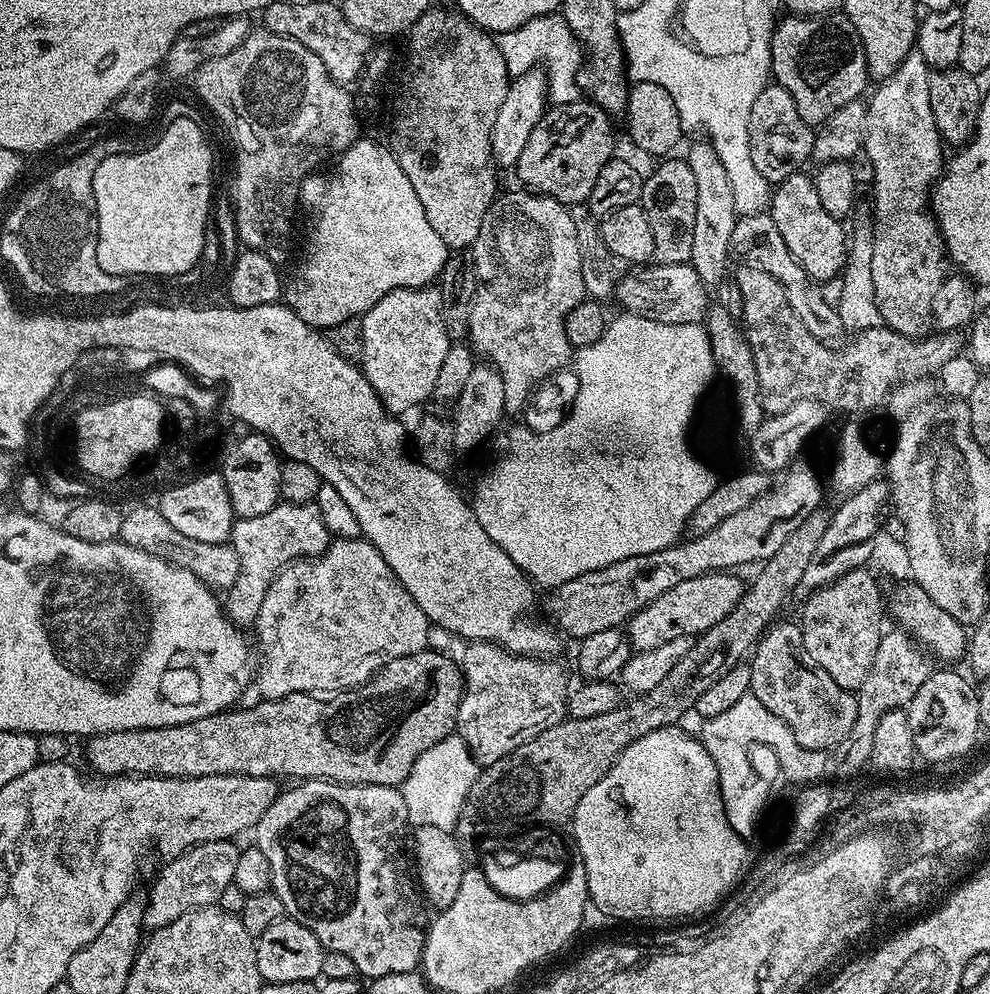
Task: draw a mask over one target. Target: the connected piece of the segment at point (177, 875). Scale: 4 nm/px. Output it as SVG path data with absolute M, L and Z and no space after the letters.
M231 839L207 840L204 844L196 844L188 852L183 852L177 860L167 861L164 868L156 876L152 889L146 895L144 905L144 927L155 930L174 922L174 918L182 918L195 908L207 908L215 905L220 899L222 890L233 884L234 865L238 863L240 848Z

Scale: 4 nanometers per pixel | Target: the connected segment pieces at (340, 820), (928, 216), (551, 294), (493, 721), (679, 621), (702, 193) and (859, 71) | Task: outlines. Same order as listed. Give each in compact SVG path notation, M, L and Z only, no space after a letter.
M305 779L297 784L300 784L297 788L292 788L289 792L281 791L277 795L275 802L269 806L266 814L262 814L262 818L256 823L254 829L255 847L260 848L262 854L266 854L266 859L270 861L271 891L275 892L277 898L282 902L285 913L302 926L306 926L306 930L315 934L324 949L338 954L346 954L346 958L350 958L350 962L354 962L356 971L361 977L364 975L368 976L367 978L375 978L382 975L417 971L421 967L424 955L424 937L426 935L424 908L426 909L426 904L410 875L410 860L406 855L406 836L404 840L404 831L409 831L410 825L403 791L399 787L391 788L377 784L335 784L332 780Z
M913 50L904 59L902 66L890 74L890 78L875 85L876 93L867 97L868 113L864 131L862 152L873 163L873 180L870 185L872 200L876 203L876 222L874 221L873 258L871 277L874 278L874 294L880 319L887 327L904 336L920 338L927 328L933 327L932 303L934 294L946 279L944 271L950 268L946 255L944 236L936 225L929 204L932 189L946 168L945 145L940 139L938 126L934 126L934 110L930 110L930 66L918 50Z
M527 190L519 191L508 192L505 196L504 193L497 195L492 205L486 210L486 214L482 218L482 226L478 230L478 238L474 238L474 242L468 250L469 279L467 279L466 289L461 292L458 300L462 318L468 321L467 339L470 341L471 351L500 372L502 383L505 387L505 398L507 403L512 406L520 403L520 405L523 405L532 396L533 392L540 389L547 378L555 375L560 368L569 367L570 361L574 356L574 349L564 333L564 323L570 312L577 308L586 298L579 241L577 239L577 231L573 225L573 219L570 218L570 214L568 213L569 205L558 202L549 196L538 196L536 193Z
M471 641L464 646L464 654L460 657L461 672L464 674L464 691L461 695L458 714L456 715L456 732L472 751L477 765L488 767L496 761L500 761L506 754L512 753L518 746L524 745L530 738L536 737L542 730L549 729L550 726L556 725L560 720L565 719L567 715L568 694L570 691L570 683L563 666L558 660L552 658L539 658L529 655L518 655L516 653L508 653L500 645L486 643L484 641Z
M713 570L698 578L686 578L632 615L626 625L628 640L636 652L649 652L658 646L666 646L666 642L674 642L674 638L695 638L710 630L710 626L722 622L722 618L738 606L745 587L745 581L740 581L728 570Z
M709 141L694 143L686 153L686 159L694 173L697 187L697 209L689 263L706 284L715 286L723 278L728 260L730 261L729 238L738 219L732 186L720 158Z
M788 14L777 23L772 32L770 42L770 58L775 83L780 84L794 98L794 106L798 106L798 114L807 124L819 126L838 110L838 106L846 106L846 102L859 100L865 95L864 87L870 84L864 47L854 30L854 26L843 14L825 14L823 16L797 16Z

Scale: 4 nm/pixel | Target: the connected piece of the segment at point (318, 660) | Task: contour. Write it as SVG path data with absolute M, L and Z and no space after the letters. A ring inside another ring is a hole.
M363 538L333 539L327 550L320 556L293 560L291 564L286 565L266 590L262 610L258 610L258 618L254 625L256 640L260 643L258 671L254 676L254 688L257 688L261 692L259 695L266 700L277 700L286 694L294 694L295 692L311 692L313 694L347 692L348 689L358 688L371 680L381 668L384 668L390 662L394 662L394 658L402 658L425 651L429 647L428 628L430 629L430 622L426 618L426 614L422 614L418 602L414 602L414 598L410 598L410 594L404 589L402 582L398 582L394 570L390 570L390 566L386 566L386 558L382 558L382 554L378 554L378 550L369 540Z

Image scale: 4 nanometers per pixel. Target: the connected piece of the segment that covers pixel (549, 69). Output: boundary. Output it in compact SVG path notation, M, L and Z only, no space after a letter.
M560 14L539 16L509 32L501 32L498 36L500 53L508 67L509 77L515 78L537 67L538 60L544 60L549 85L560 95L560 98L576 98L581 89L576 83L580 65L585 61L585 49L576 40L570 26Z

